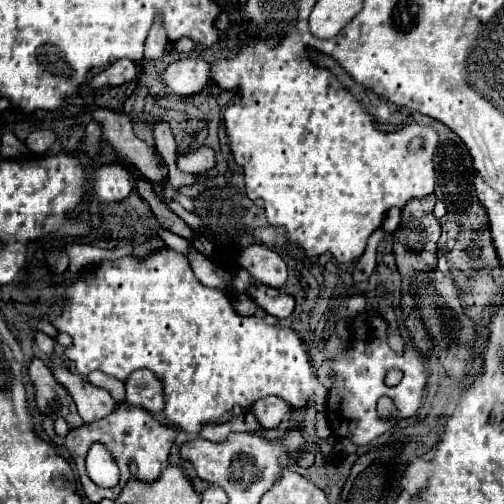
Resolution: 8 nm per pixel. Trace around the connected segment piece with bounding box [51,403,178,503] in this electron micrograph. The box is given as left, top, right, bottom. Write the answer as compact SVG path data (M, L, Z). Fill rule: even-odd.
M125 403L125 405L117 407L111 415L107 415L107 417L103 417L103 419L99 419L99 421L93 421L93 423L87 423L87 425L83 423L83 425L79 425L77 429L71 429L65 437L59 437L59 435L55 435L55 433L51 431L51 439L53 439L57 445L65 445L65 447L69 449L71 457L73 457L75 463L77 463L77 471L79 471L79 479L83 481L81 485L83 485L85 495L87 495L93 503L99 503L103 497L115 499L115 497L121 493L123 485L125 485L127 479L129 479L129 463L135 463L135 465L137 465L137 477L139 477L141 481L153 481L153 479L157 479L159 473L161 473L161 469L163 469L163 465L165 465L167 459L169 459L170 449L177 436L177 432L178 430L176 428L162 424L142 407L131 406ZM95 441L101 441L101 443L105 443L105 445L111 449L111 453L113 453L113 457L115 457L119 469L121 469L119 483L117 483L115 487L111 487L111 489L101 489L101 487L97 487L97 485L89 479L89 475L87 475L87 471L85 471L85 455L87 455L89 445L95 443Z

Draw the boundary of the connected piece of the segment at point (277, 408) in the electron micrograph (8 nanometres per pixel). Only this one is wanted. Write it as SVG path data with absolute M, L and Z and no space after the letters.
M263 397L253 403L251 413L257 417L263 429L273 429L283 421L287 409L289 405L281 397Z

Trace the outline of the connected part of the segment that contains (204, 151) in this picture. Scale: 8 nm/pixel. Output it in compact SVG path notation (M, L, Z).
M202 145L186 156L179 156L177 165L185 173L203 173L205 169L211 169L215 165L215 153L208 146Z

